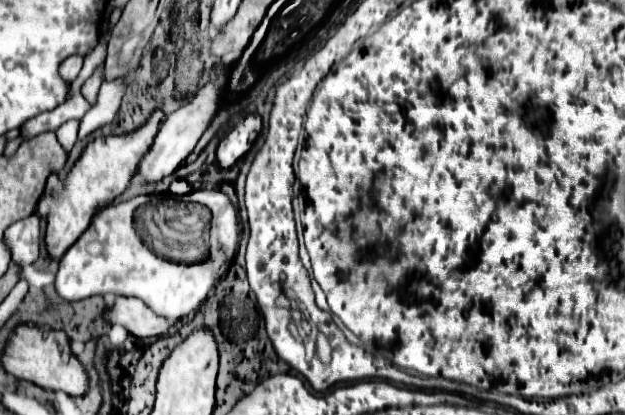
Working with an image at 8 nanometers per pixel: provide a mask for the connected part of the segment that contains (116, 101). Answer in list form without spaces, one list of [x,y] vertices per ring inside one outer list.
[[[127,77],[125,83],[103,83],[101,85],[101,91],[99,91],[99,97],[97,97],[97,105],[91,107],[85,117],[81,119],[81,127],[79,127],[79,139],[83,139],[85,135],[89,135],[91,131],[99,129],[101,125],[105,123],[111,123],[119,111],[119,105],[121,105],[121,97],[127,89],[127,85],[131,83],[133,77]]]

